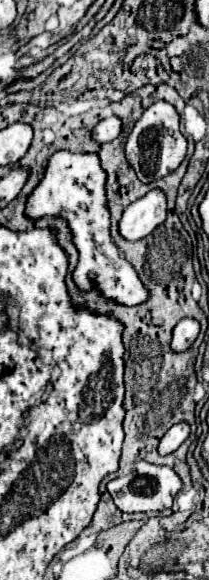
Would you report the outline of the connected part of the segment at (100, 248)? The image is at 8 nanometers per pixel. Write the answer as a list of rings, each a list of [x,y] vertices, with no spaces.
[[[56,151],[44,169],[44,177],[30,191],[24,213],[28,219],[42,219],[50,215],[68,223],[72,243],[78,249],[78,265],[72,279],[80,291],[96,289],[104,299],[120,305],[140,305],[148,299],[148,291],[140,283],[134,267],[118,255],[118,247],[112,243],[110,213],[104,203],[104,179],[106,175],[96,153]]]

